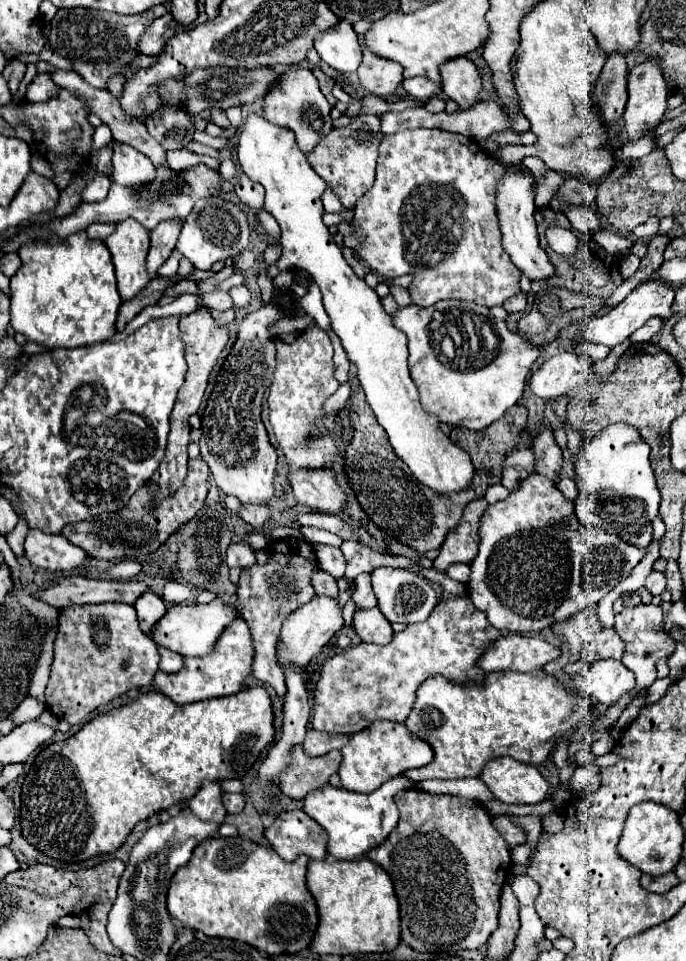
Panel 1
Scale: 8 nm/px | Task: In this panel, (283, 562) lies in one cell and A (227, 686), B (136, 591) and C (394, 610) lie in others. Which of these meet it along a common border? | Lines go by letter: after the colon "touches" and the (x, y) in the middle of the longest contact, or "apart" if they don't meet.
A: touches (252, 642)
B: apart
C: apart

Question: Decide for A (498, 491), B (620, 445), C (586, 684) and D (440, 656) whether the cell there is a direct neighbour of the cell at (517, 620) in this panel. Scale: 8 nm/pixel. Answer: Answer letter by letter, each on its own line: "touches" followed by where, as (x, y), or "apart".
A: touches (502, 499)
B: touches (623, 540)
C: apart
D: touches (485, 615)

